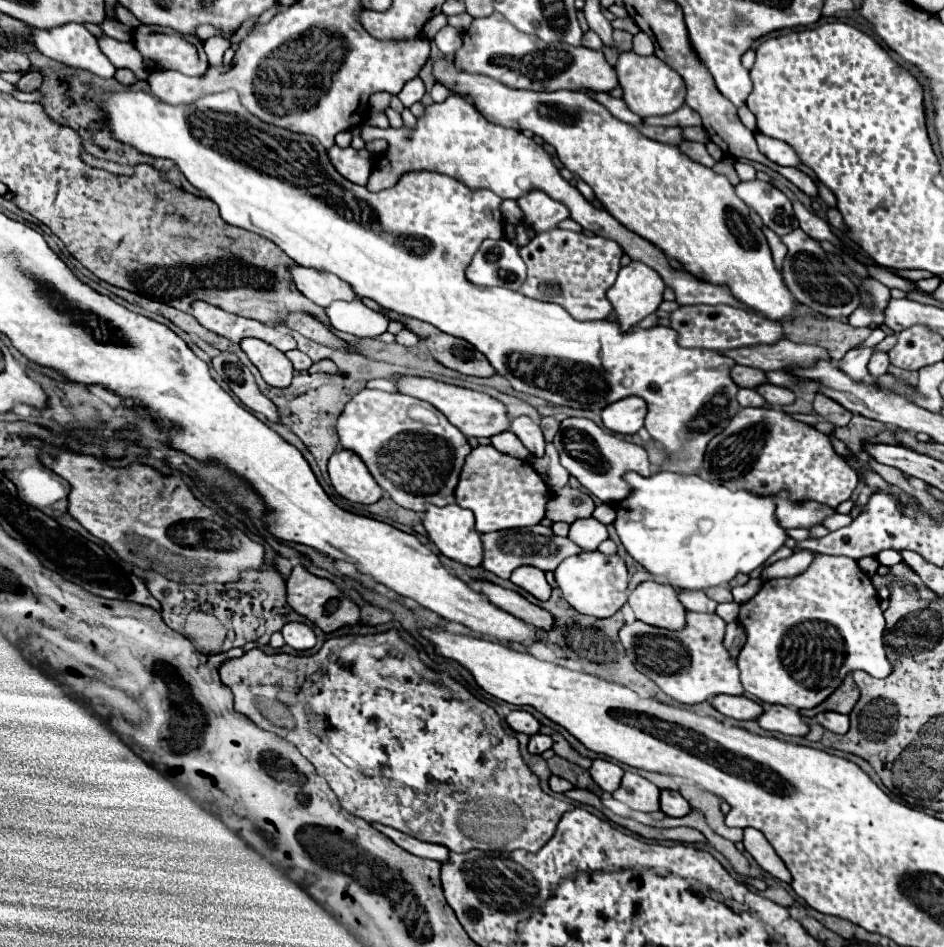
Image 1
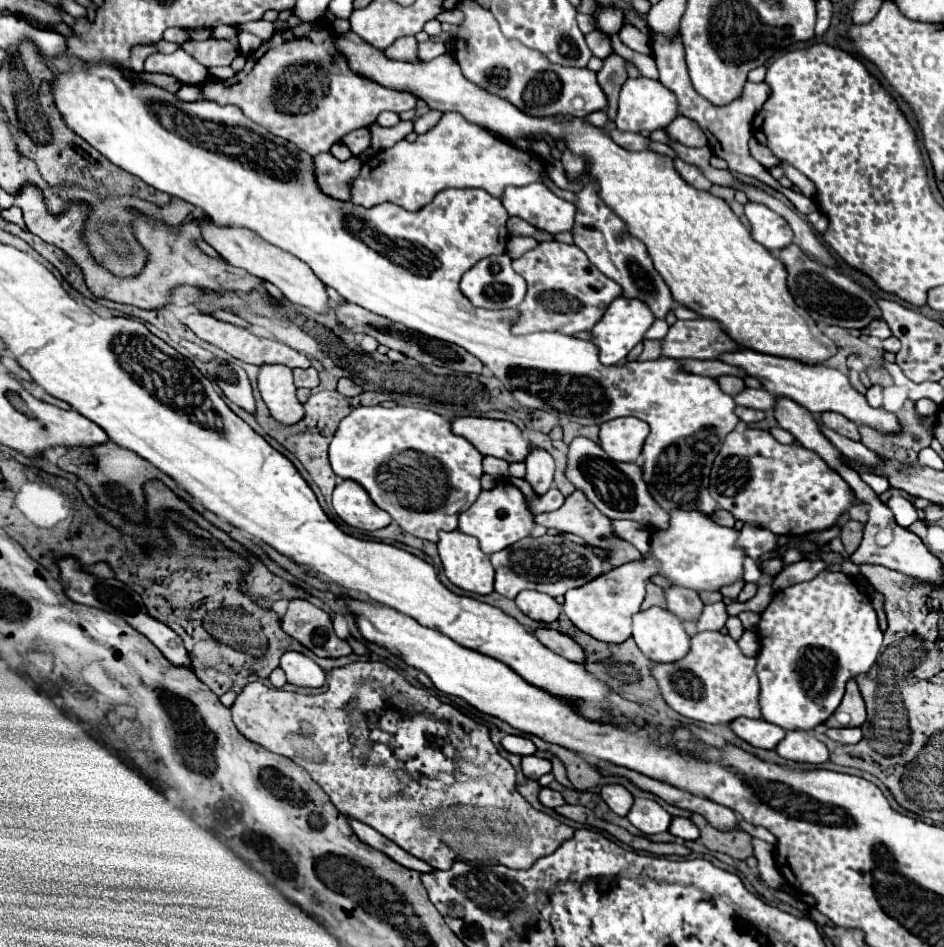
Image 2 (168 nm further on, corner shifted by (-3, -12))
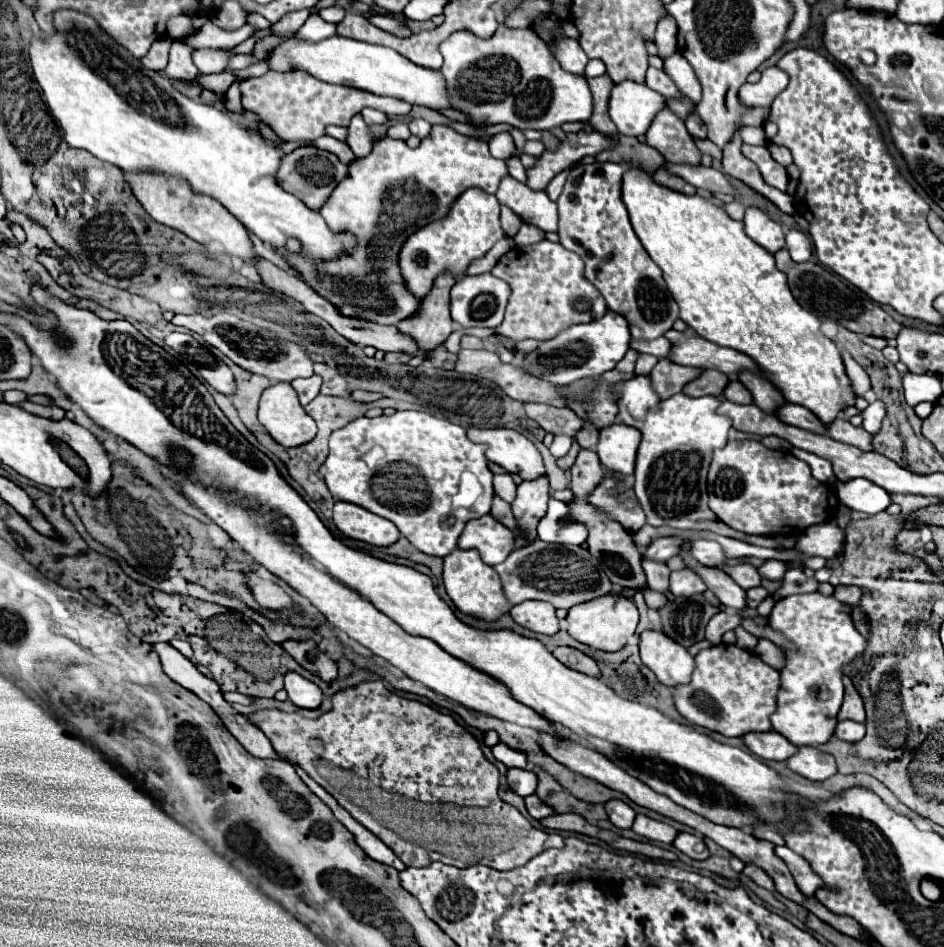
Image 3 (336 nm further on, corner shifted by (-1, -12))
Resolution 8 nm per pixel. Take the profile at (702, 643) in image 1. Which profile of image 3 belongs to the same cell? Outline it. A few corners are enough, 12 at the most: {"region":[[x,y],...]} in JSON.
{"region":[[719,644],[673,690],[691,724],[769,732],[779,672]]}

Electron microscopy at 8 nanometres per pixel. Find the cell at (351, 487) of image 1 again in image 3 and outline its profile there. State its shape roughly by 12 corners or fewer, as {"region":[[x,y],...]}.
{"region":[[335,502],[343,536],[371,546],[401,538],[393,522],[349,502]]}

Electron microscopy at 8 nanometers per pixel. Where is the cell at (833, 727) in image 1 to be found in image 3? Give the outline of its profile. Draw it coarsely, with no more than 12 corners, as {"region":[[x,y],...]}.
{"region":[[843,720],[837,724],[837,738],[859,742],[865,724]]}

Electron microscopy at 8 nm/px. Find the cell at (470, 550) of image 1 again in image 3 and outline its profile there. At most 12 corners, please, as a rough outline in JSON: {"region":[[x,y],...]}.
{"region":[[475,550],[445,556],[453,604],[495,622],[511,608],[499,574]]}

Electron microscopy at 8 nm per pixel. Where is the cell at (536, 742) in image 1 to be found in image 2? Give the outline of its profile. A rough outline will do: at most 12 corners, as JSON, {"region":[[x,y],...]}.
{"region":[[523,756],[523,774],[539,780],[551,772],[551,762],[539,756]]}

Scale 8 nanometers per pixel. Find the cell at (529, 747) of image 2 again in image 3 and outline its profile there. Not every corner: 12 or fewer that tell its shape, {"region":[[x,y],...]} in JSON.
{"region":[[501,744],[493,746],[495,760],[507,768],[525,768],[523,752]]}

